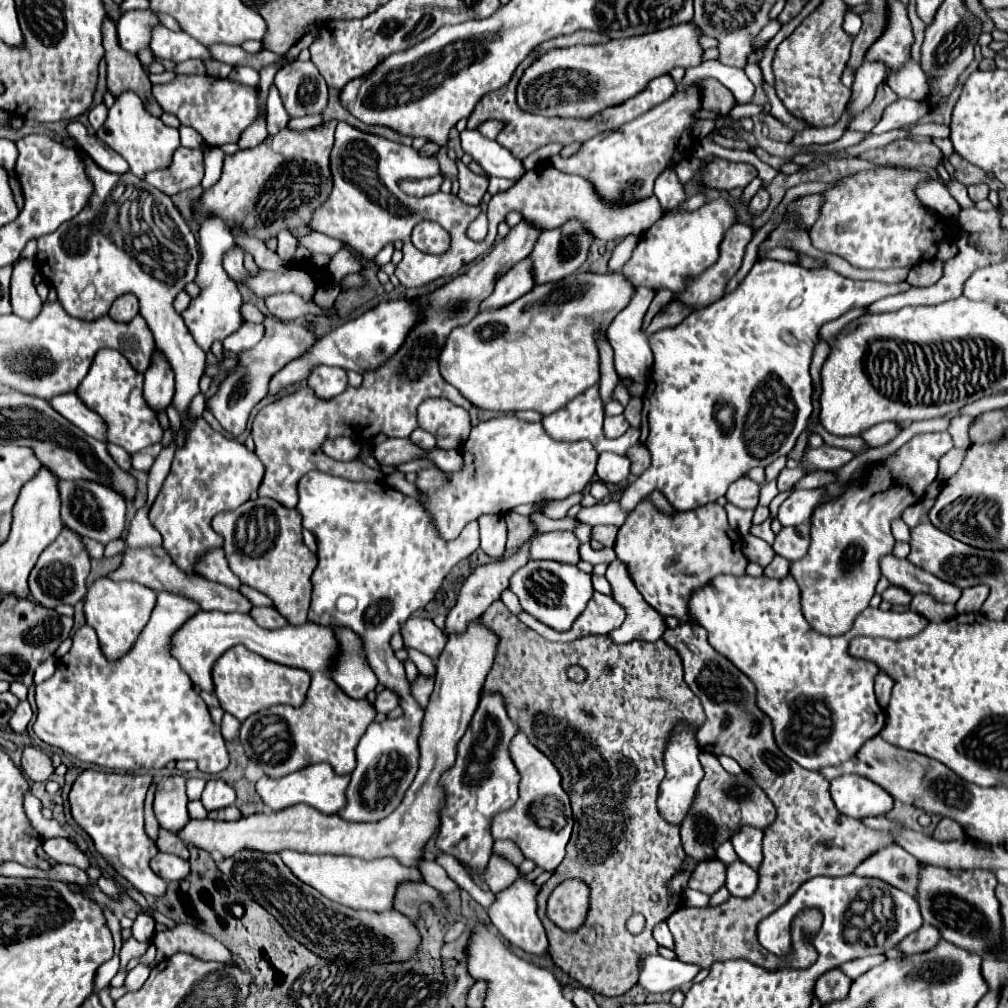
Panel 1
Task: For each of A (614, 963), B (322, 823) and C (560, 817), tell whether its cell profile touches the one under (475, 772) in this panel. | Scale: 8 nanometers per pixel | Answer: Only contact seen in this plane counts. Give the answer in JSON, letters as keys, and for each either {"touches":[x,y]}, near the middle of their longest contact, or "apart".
{"A":{"touches":[504,707]},"B":{"touches":[453,765]},"C":{"touches":[518,785]}}

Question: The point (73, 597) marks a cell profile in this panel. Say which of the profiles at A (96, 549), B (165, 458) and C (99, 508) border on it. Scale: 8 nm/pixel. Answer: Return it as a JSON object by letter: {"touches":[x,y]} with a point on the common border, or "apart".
{"A":{"touches":[85,547]},"B":"apart","C":{"touches":[73,530]}}

